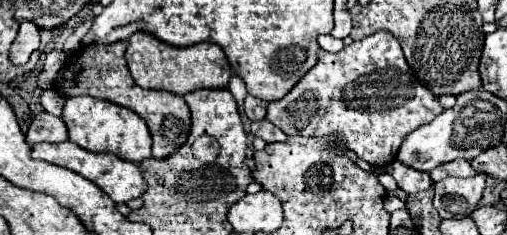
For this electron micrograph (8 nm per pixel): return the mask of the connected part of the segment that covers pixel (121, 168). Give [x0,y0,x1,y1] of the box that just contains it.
[32,140,146,202]

